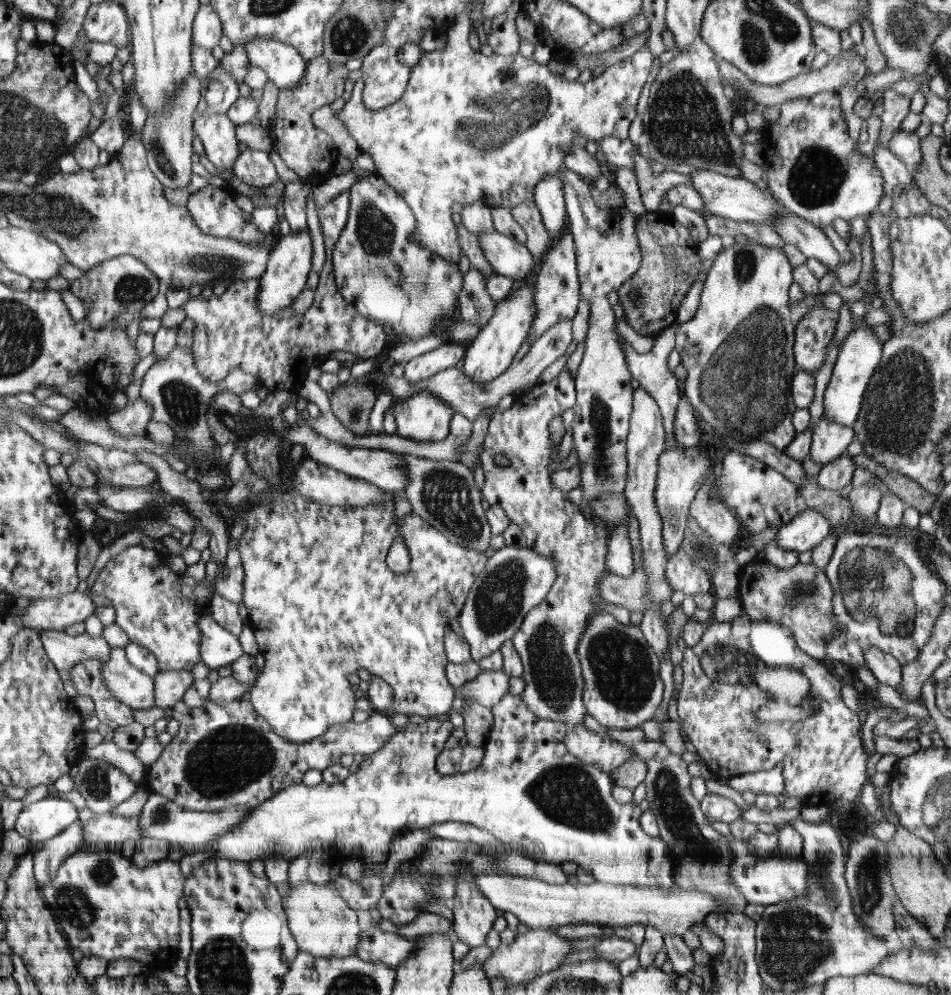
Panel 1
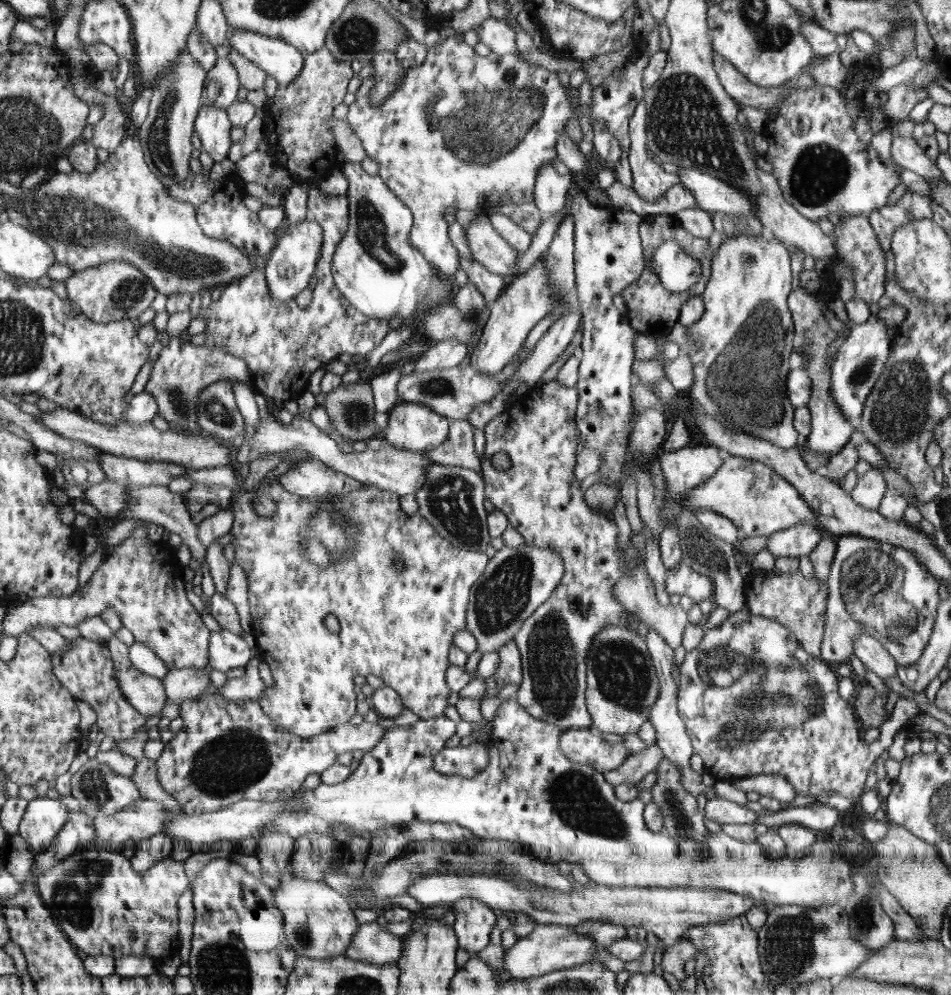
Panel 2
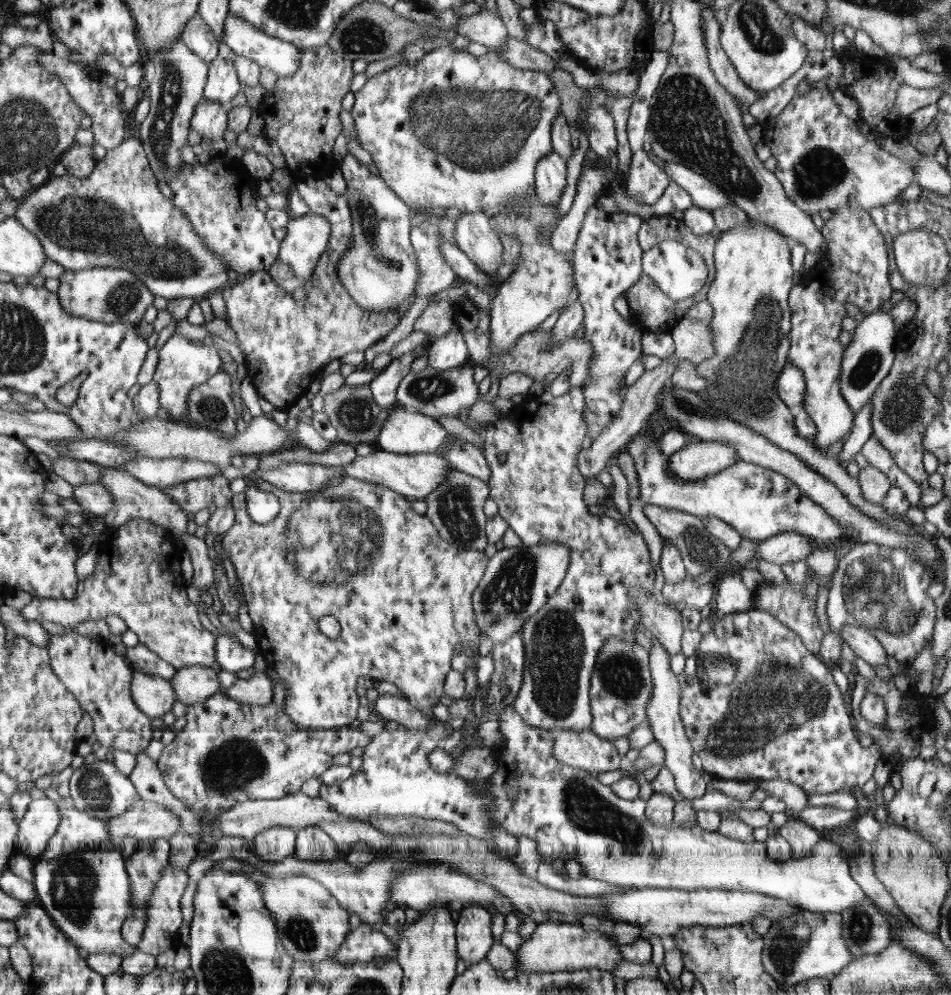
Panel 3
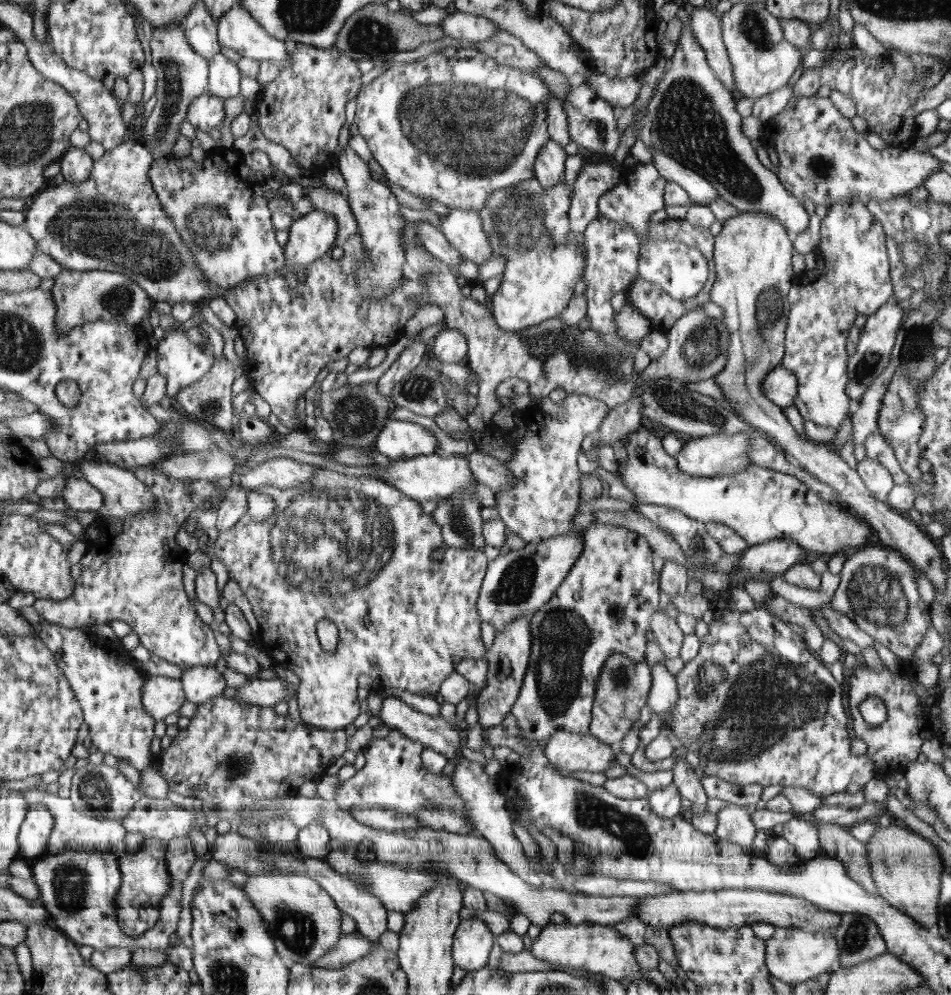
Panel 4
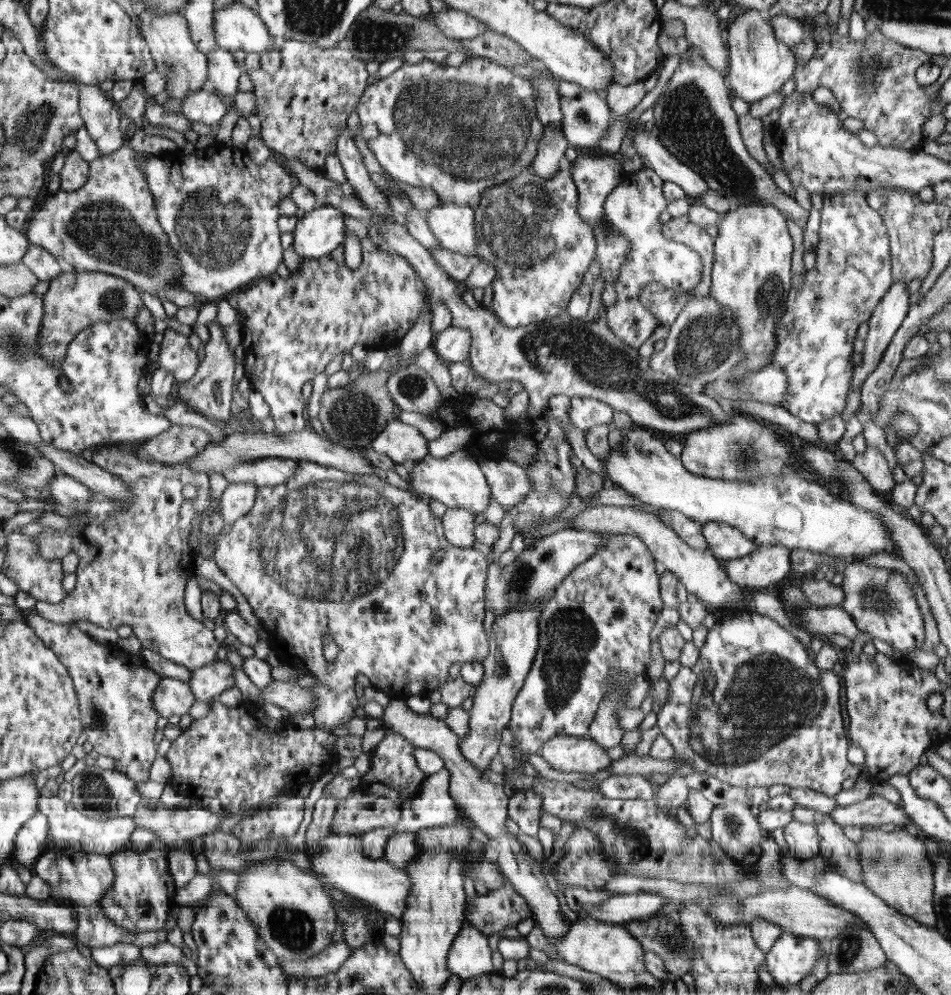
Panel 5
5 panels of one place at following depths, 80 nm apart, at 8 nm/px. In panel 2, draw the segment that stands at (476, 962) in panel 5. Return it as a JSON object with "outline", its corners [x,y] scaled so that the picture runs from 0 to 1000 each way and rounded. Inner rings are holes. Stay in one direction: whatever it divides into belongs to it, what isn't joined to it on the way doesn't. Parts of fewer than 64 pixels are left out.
{"outline":[[[485,903],[476,907],[478,919],[476,934],[483,940],[484,953],[488,953],[495,962],[513,951],[517,929],[523,929],[519,917],[512,908],[499,903]]]}

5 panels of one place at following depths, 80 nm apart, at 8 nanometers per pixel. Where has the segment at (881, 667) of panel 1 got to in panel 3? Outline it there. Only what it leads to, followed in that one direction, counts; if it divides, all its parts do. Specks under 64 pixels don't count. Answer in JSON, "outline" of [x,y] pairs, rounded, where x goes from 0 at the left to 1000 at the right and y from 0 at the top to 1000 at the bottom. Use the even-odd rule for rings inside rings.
{"outline":[[[886,629],[884,635],[889,645],[891,645],[902,660],[911,664],[917,672],[934,668],[935,659],[931,655],[927,646],[918,638],[909,633],[909,630]]]}

